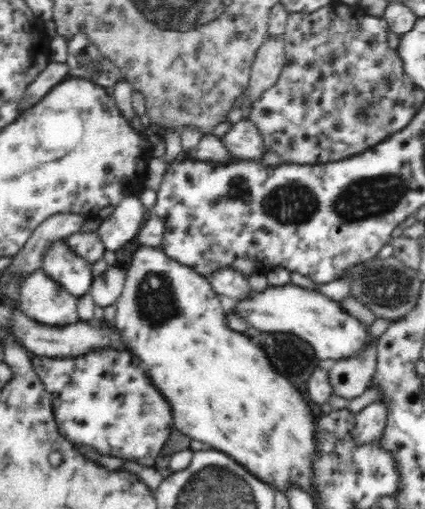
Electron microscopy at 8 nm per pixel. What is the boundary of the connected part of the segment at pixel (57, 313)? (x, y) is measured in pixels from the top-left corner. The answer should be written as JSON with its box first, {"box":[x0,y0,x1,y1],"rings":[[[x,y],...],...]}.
{"box":[17,270,81,328],"rings":[[[39,270],[23,282],[21,304],[17,308],[44,327],[67,328],[81,322],[77,302],[59,283]]]}

